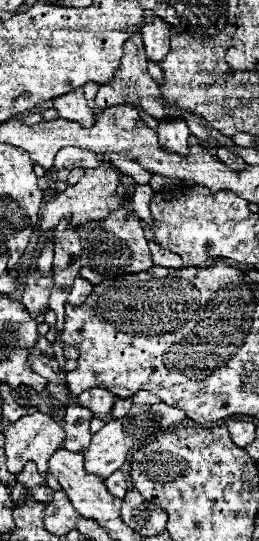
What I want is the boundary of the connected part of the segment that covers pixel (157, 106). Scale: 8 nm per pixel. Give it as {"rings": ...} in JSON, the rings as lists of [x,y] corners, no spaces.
{"rings":[[[140,31],[130,35],[128,43],[124,43],[124,55],[122,55],[116,75],[108,83],[104,83],[96,95],[96,107],[110,107],[110,105],[120,105],[120,103],[126,103],[126,105],[138,103],[140,107],[144,107],[148,115],[156,119],[168,117],[168,109],[164,109],[158,83],[148,75],[148,69],[146,69],[146,53],[144,53],[144,43],[140,39]]]}

